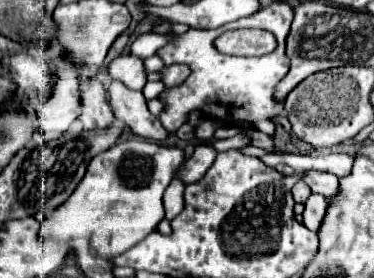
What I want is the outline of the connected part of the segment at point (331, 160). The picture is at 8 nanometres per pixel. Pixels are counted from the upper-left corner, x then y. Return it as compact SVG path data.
M267 154L259 158L268 166L274 168L278 163L285 163L292 166L296 172L300 170L324 170L334 172L338 178L344 178L352 170L354 158L348 154L328 154L328 156L302 156L302 154Z

